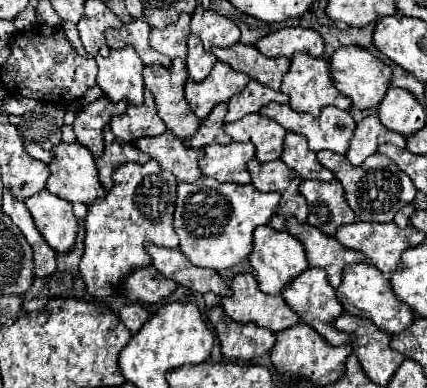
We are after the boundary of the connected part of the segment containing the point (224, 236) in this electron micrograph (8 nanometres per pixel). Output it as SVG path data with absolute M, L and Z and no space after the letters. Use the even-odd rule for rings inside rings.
M205 175L197 183L179 183L173 227L179 235L181 253L193 265L215 271L241 263L253 249L253 229L271 221L279 199L279 193L261 193L253 185L219 183Z

